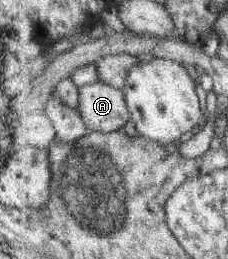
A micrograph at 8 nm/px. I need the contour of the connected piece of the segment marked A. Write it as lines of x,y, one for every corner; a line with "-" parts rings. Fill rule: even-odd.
98,80
78,91
79,111
88,130
113,133
132,119
122,90

